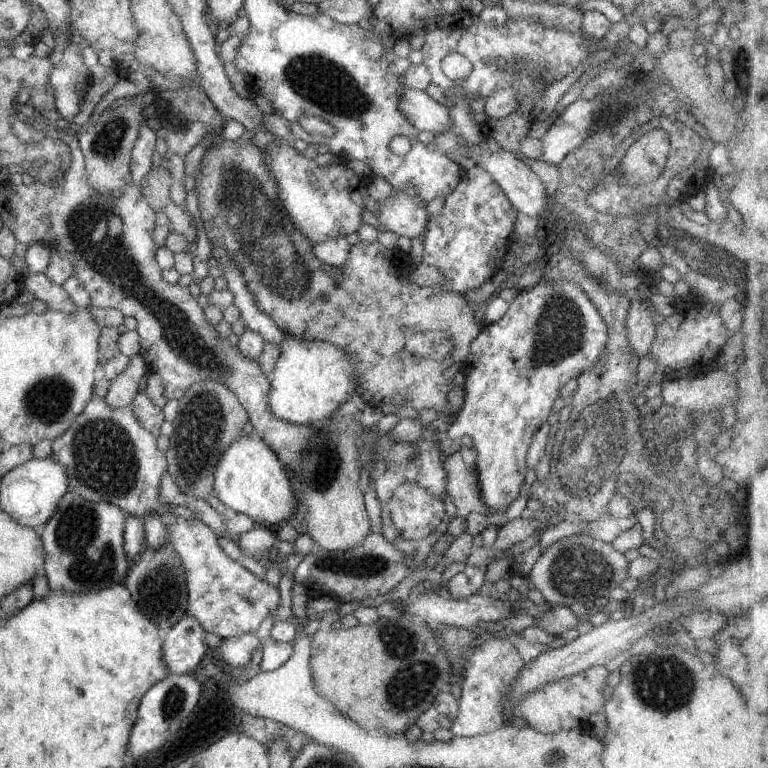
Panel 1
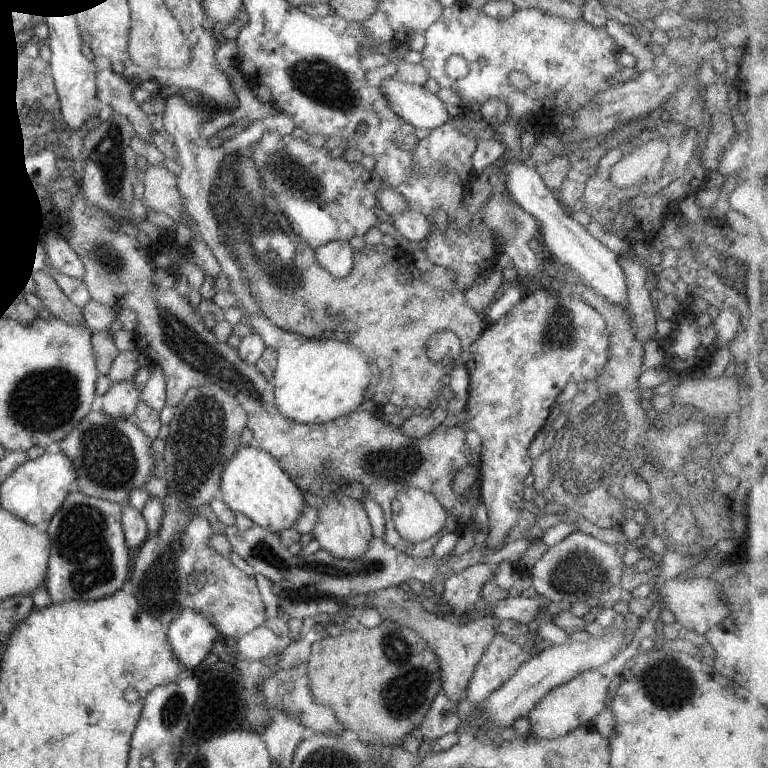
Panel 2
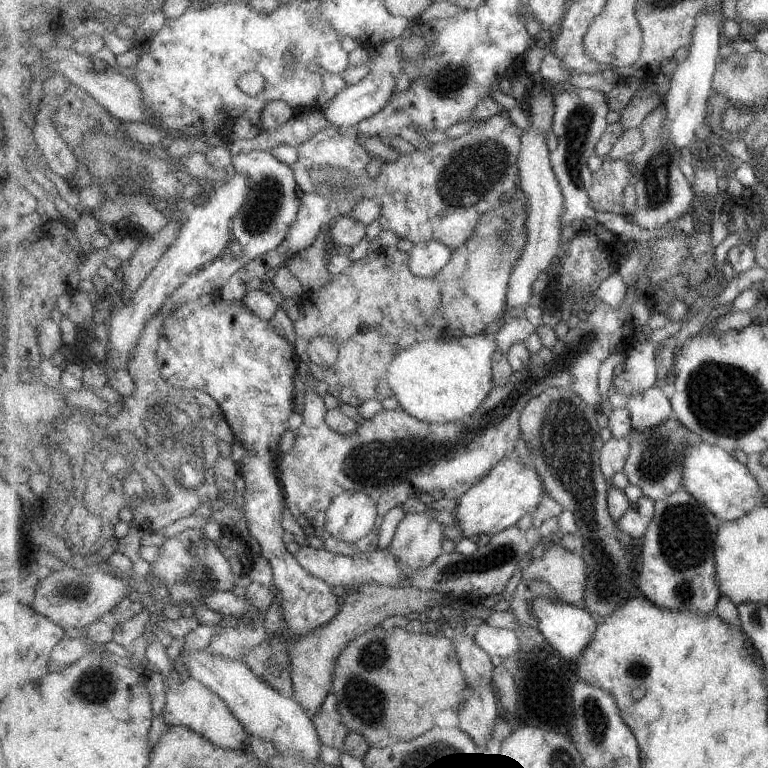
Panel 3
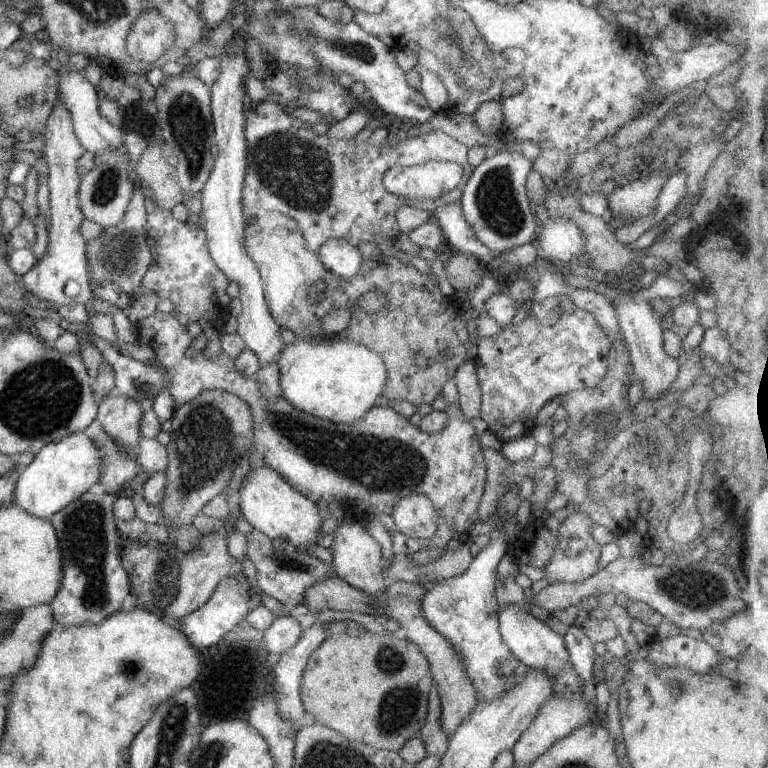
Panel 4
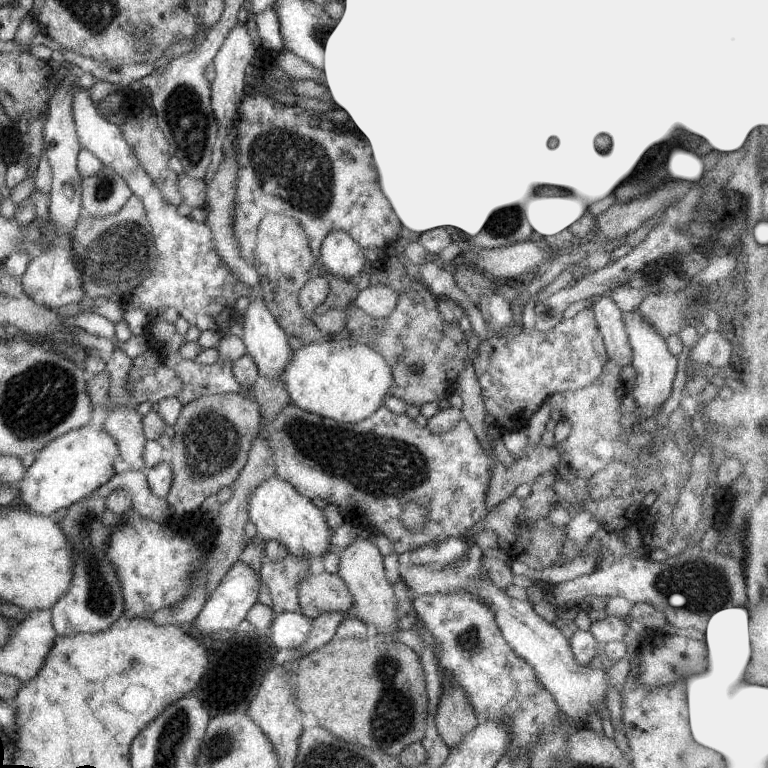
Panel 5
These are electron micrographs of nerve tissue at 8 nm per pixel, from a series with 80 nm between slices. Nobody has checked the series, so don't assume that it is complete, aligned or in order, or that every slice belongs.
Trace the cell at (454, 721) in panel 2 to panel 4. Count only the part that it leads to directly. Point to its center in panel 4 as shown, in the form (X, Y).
(435, 741)

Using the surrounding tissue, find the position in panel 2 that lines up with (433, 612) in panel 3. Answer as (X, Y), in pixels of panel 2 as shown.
(334, 612)

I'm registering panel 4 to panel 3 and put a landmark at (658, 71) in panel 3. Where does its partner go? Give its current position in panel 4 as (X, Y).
(109, 71)

